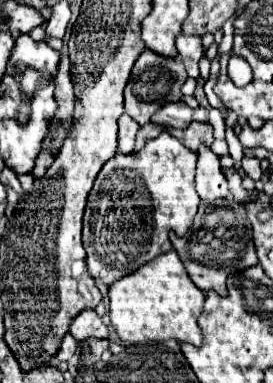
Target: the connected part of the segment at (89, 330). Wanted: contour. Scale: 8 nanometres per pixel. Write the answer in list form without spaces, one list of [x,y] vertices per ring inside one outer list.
[[[82,311],[82,313],[70,323],[70,333],[72,333],[78,341],[84,341],[84,339],[88,339],[88,337],[108,339],[108,327],[102,323],[102,319],[96,315],[96,311]]]

